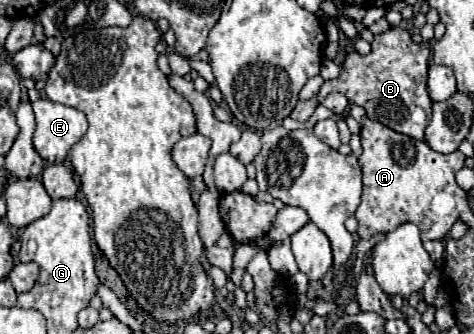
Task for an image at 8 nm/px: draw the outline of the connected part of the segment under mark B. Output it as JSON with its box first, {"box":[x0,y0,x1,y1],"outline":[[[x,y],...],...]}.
{"box":[291,27,431,139],"outline":[[[391,27],[385,33],[375,35],[371,41],[371,53],[361,55],[357,51],[345,53],[345,61],[341,65],[341,73],[335,79],[323,83],[319,93],[307,101],[299,101],[293,109],[291,117],[297,121],[307,121],[315,107],[331,93],[343,93],[349,103],[355,103],[365,109],[365,115],[373,121],[387,125],[389,129],[409,135],[413,139],[423,139],[423,131],[427,127],[431,99],[427,91],[427,69],[429,69],[431,51],[427,45],[417,45],[411,41],[411,35],[405,29]]]}

